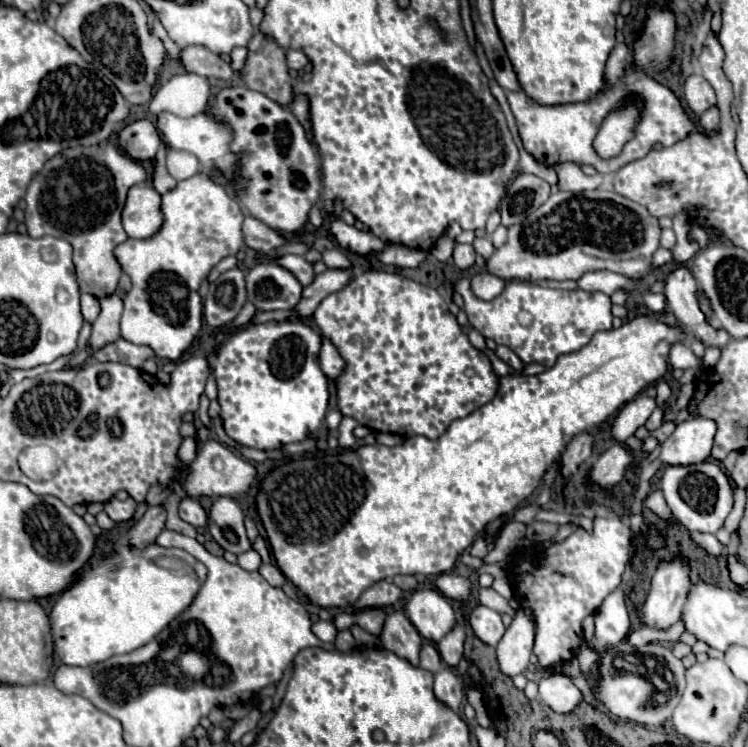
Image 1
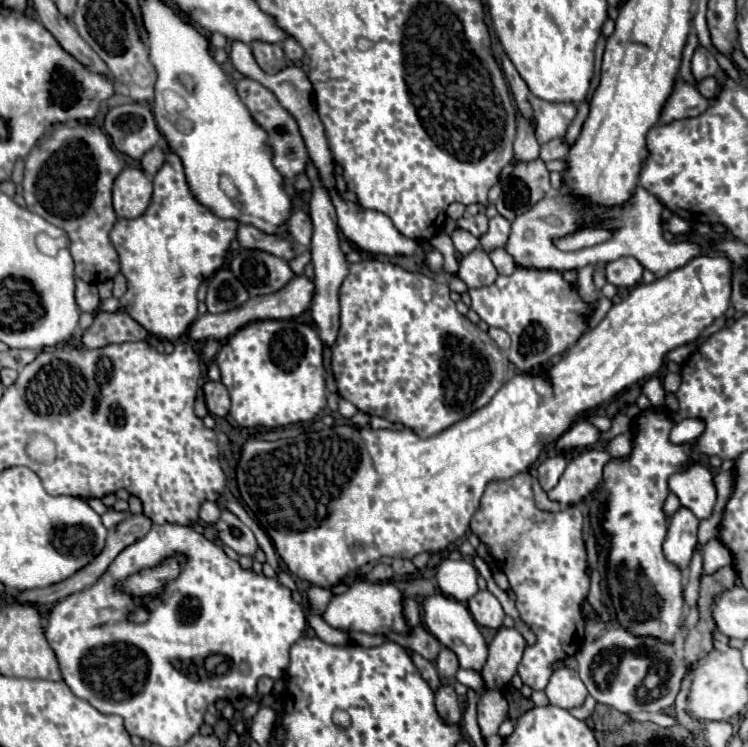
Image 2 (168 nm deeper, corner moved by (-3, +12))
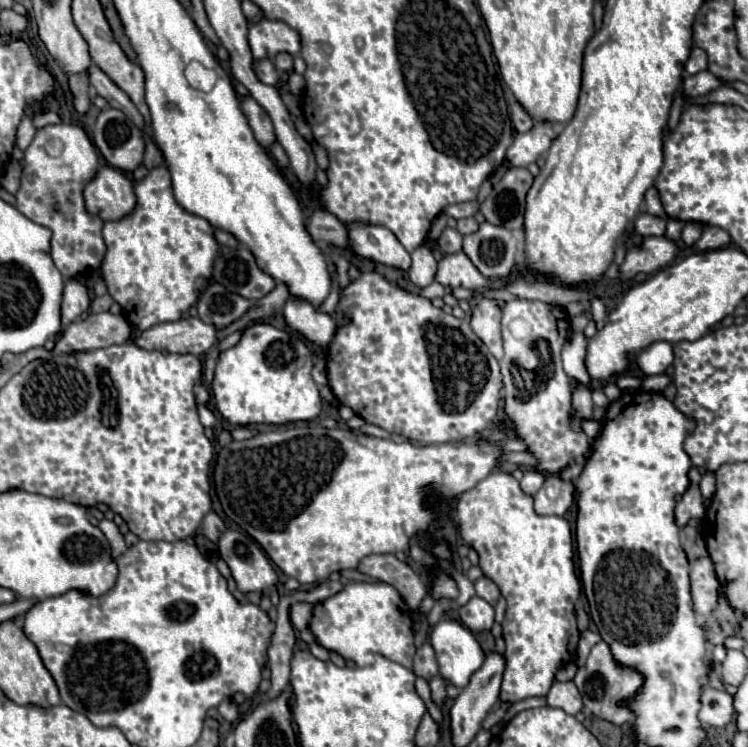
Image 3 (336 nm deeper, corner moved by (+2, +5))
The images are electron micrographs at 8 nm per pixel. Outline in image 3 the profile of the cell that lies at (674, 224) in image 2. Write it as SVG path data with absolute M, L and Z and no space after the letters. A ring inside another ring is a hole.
M687 223L685 227L683 227L683 241L687 243L687 245L693 245L699 237L701 237L701 225L697 225L697 223Z

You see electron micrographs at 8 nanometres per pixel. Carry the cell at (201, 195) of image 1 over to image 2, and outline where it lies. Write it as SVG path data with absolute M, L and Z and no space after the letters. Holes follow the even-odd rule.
M168 152L152 184L154 192L146 212L132 220L118 218L110 230L110 240L120 258L120 272L128 280L120 308L150 334L176 340L196 320L196 292L224 264L230 242L236 238L238 222L214 216L192 196L180 158L174 152Z

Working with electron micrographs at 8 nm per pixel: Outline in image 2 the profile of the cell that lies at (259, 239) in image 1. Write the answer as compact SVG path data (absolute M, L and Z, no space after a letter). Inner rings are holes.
M298 210L290 216L288 220L288 234L294 238L296 244L300 246L310 246L310 240L312 240L312 220L306 212Z

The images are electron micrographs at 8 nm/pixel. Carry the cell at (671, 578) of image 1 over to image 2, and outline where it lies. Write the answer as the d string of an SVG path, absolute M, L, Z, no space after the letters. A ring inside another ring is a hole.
M680 506L670 518L670 528L664 540L664 554L670 562L678 564L680 568L690 564L696 546L696 530L698 518L688 508Z

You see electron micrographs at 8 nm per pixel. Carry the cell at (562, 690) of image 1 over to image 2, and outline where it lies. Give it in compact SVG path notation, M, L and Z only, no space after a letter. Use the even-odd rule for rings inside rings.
M572 668L554 670L544 692L554 706L560 706L560 708L566 708L566 710L580 706L584 702L584 698L588 696L584 682L580 680L578 672L572 670Z

